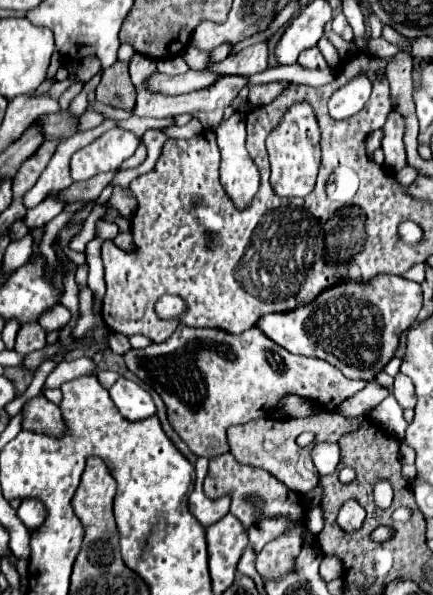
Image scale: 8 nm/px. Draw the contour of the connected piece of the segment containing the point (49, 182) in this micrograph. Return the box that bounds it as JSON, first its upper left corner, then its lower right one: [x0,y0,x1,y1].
[23,120,117,209]

